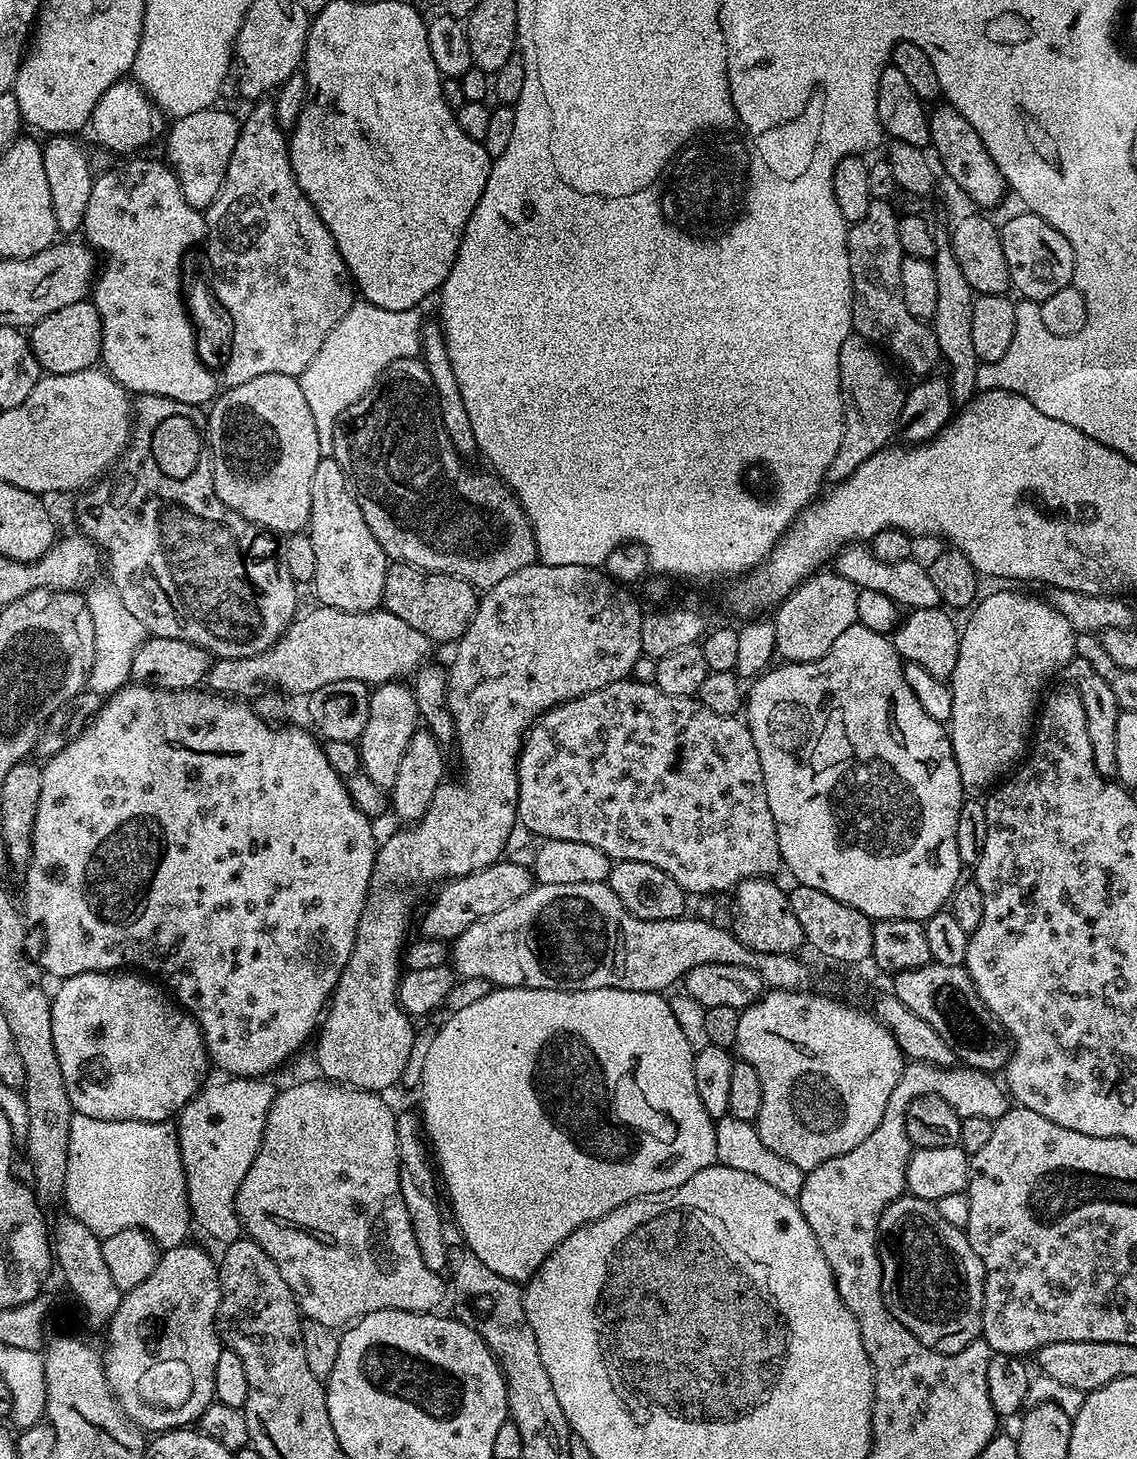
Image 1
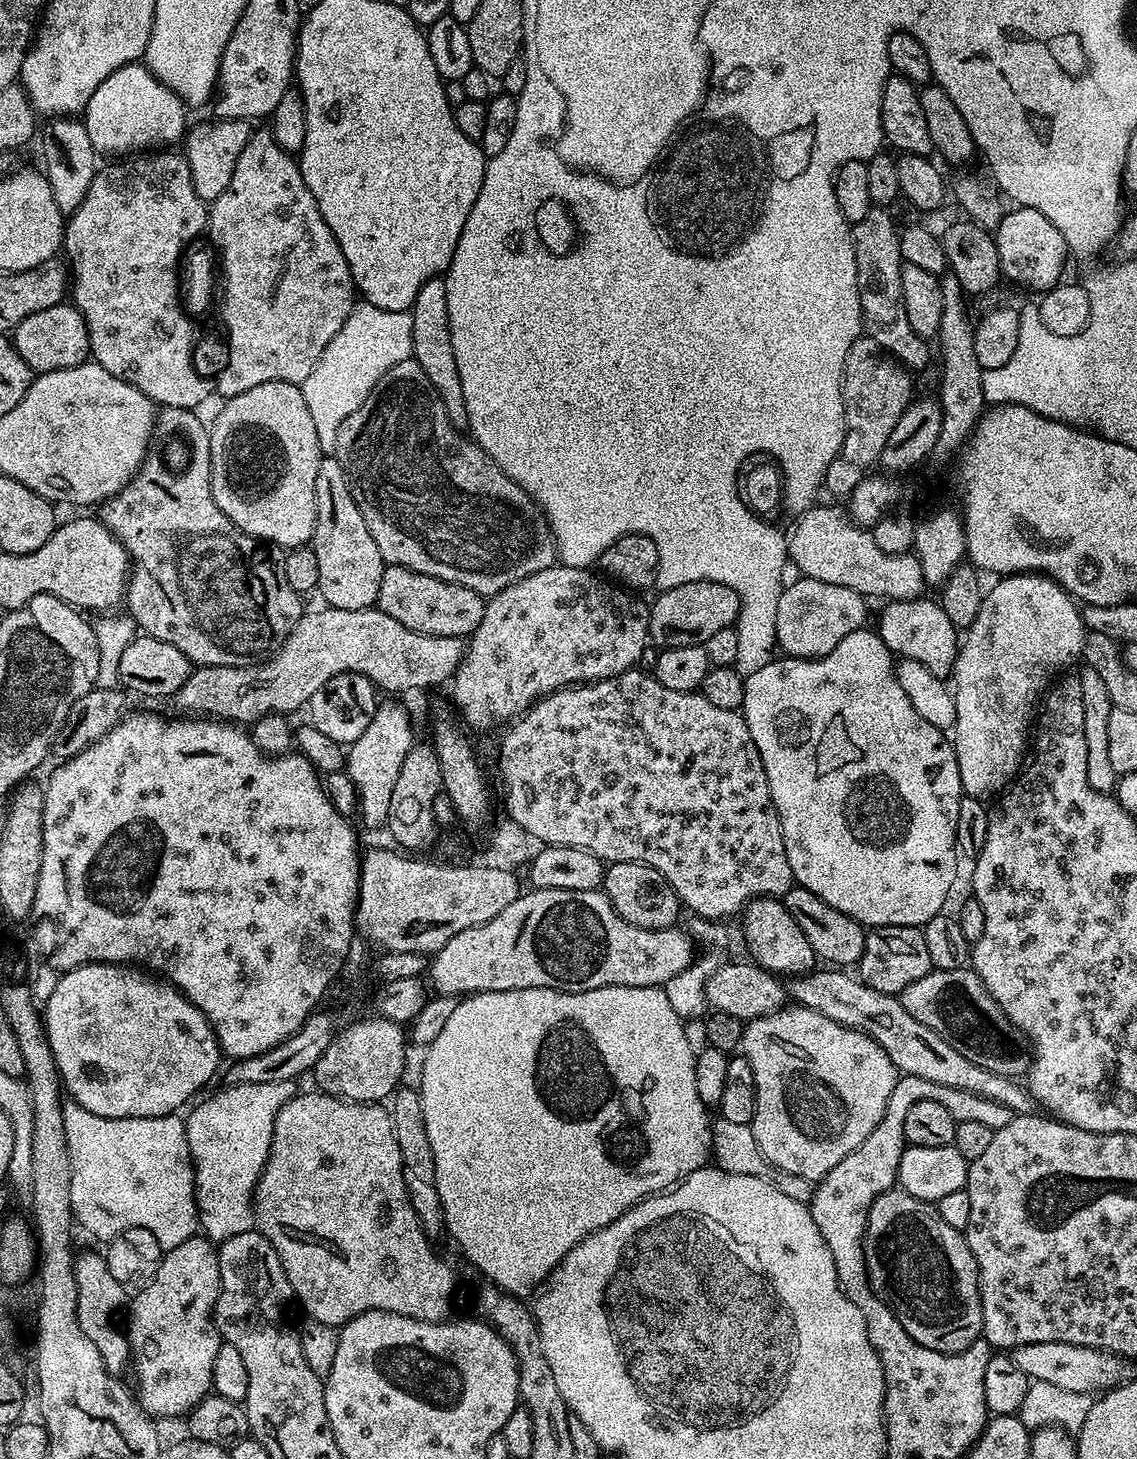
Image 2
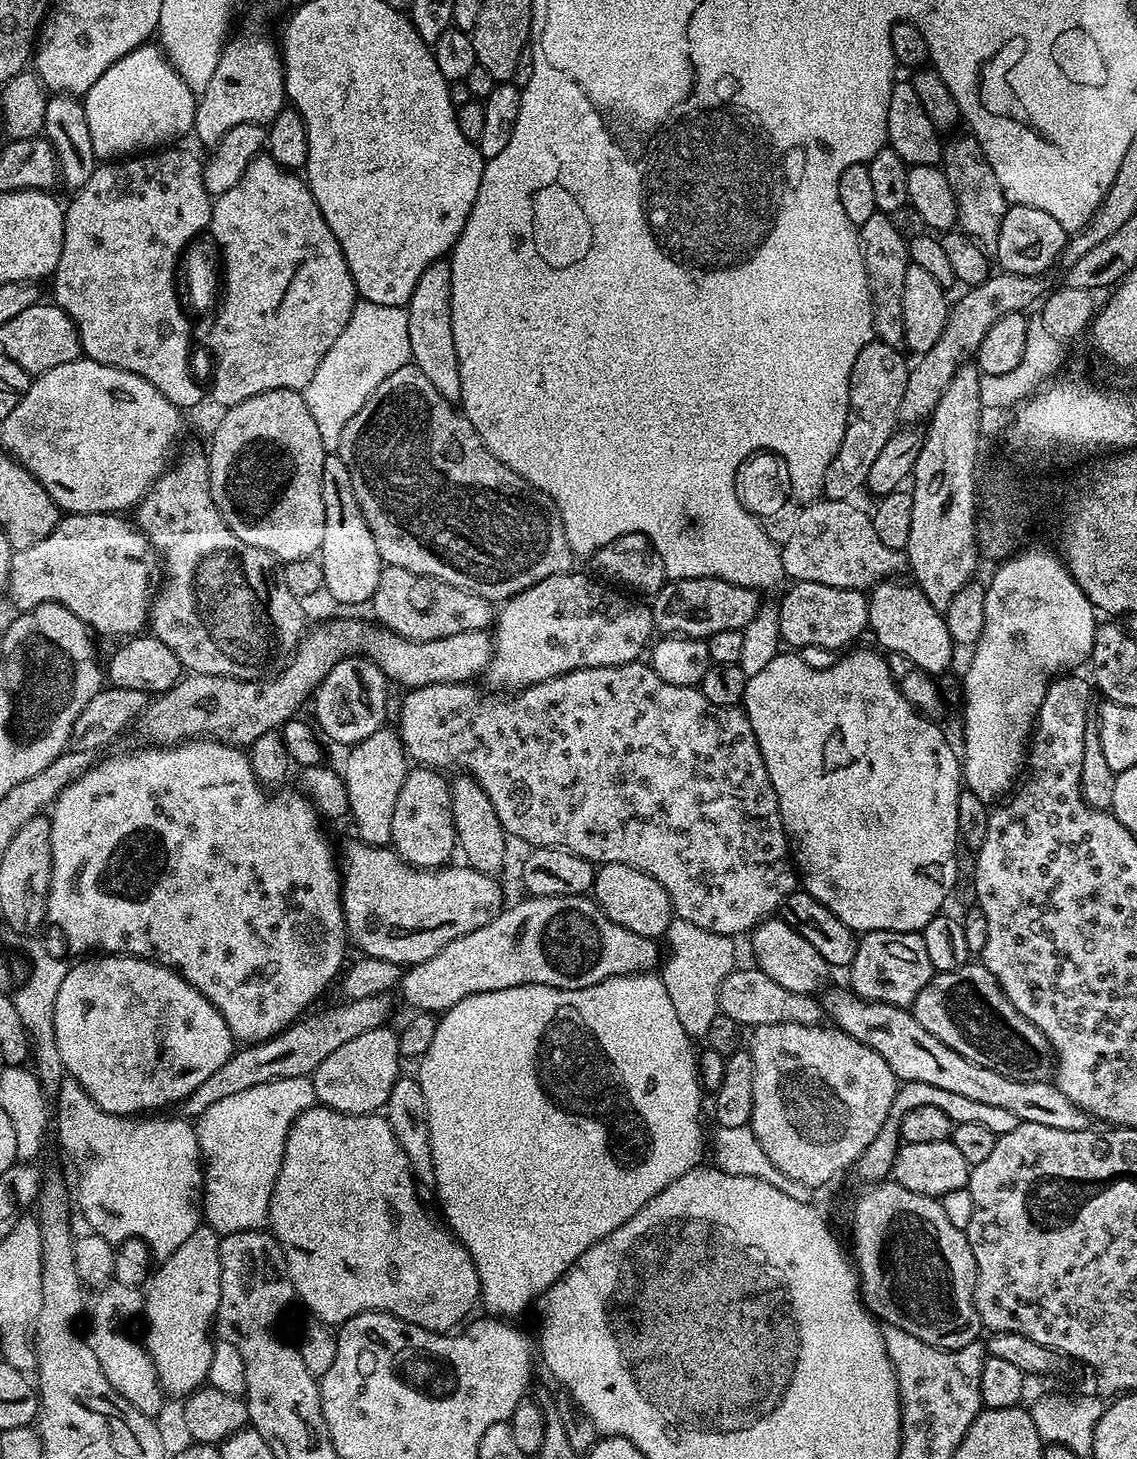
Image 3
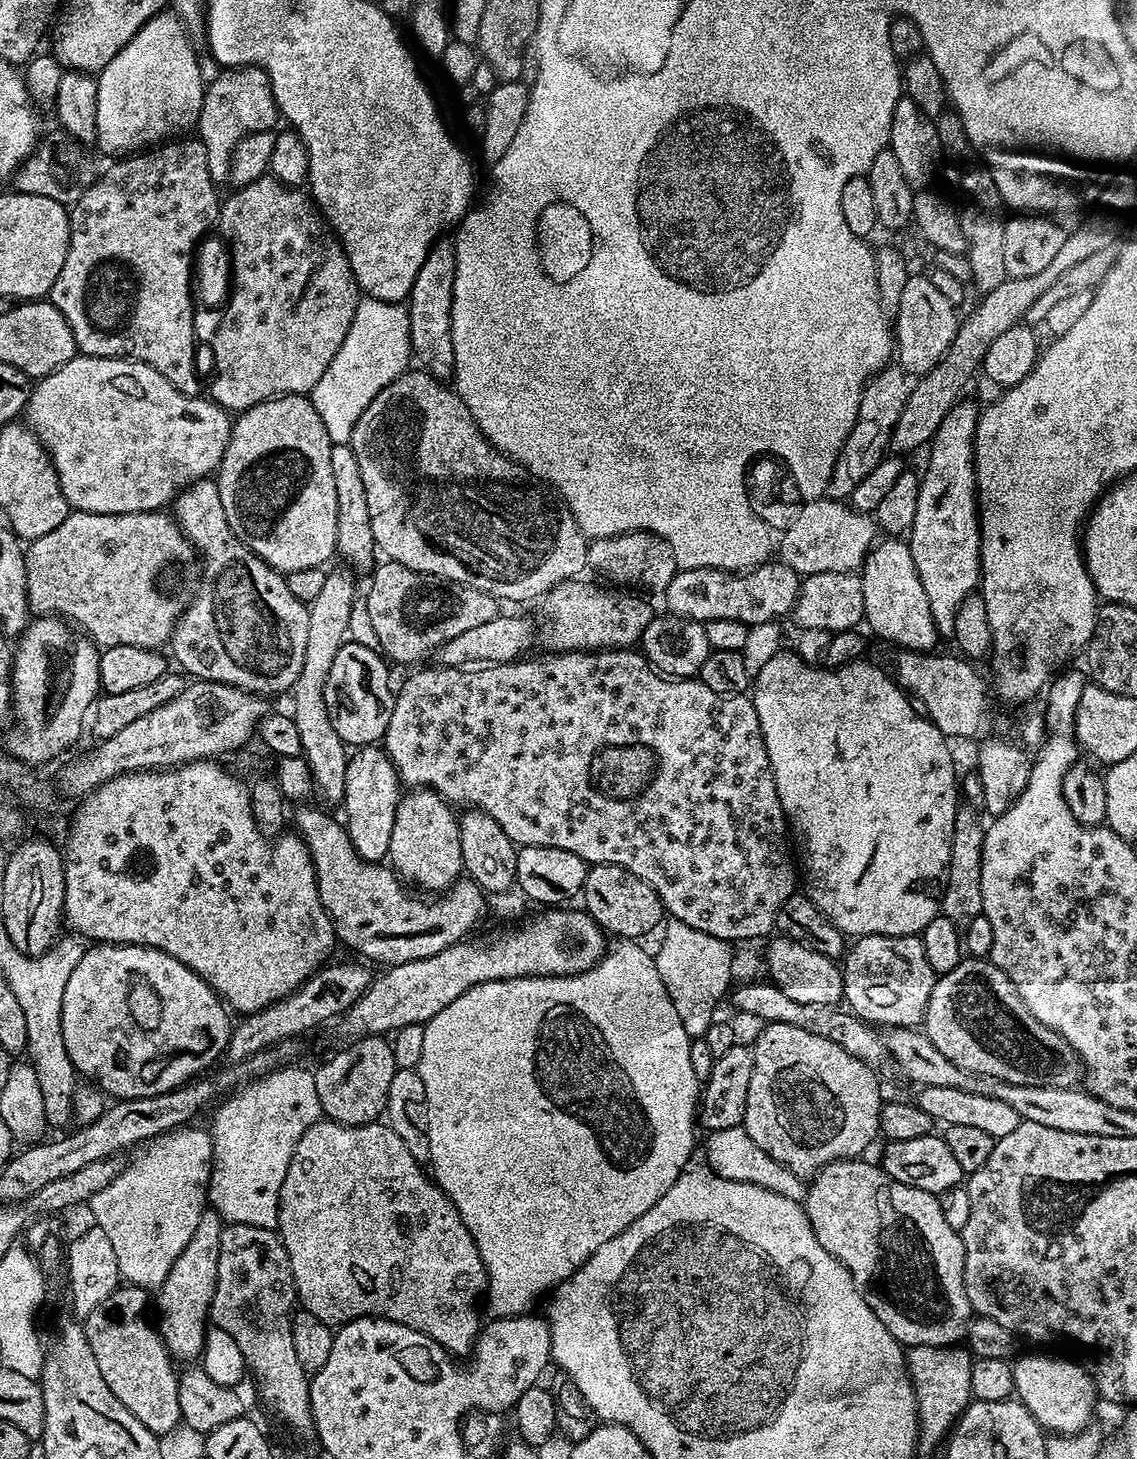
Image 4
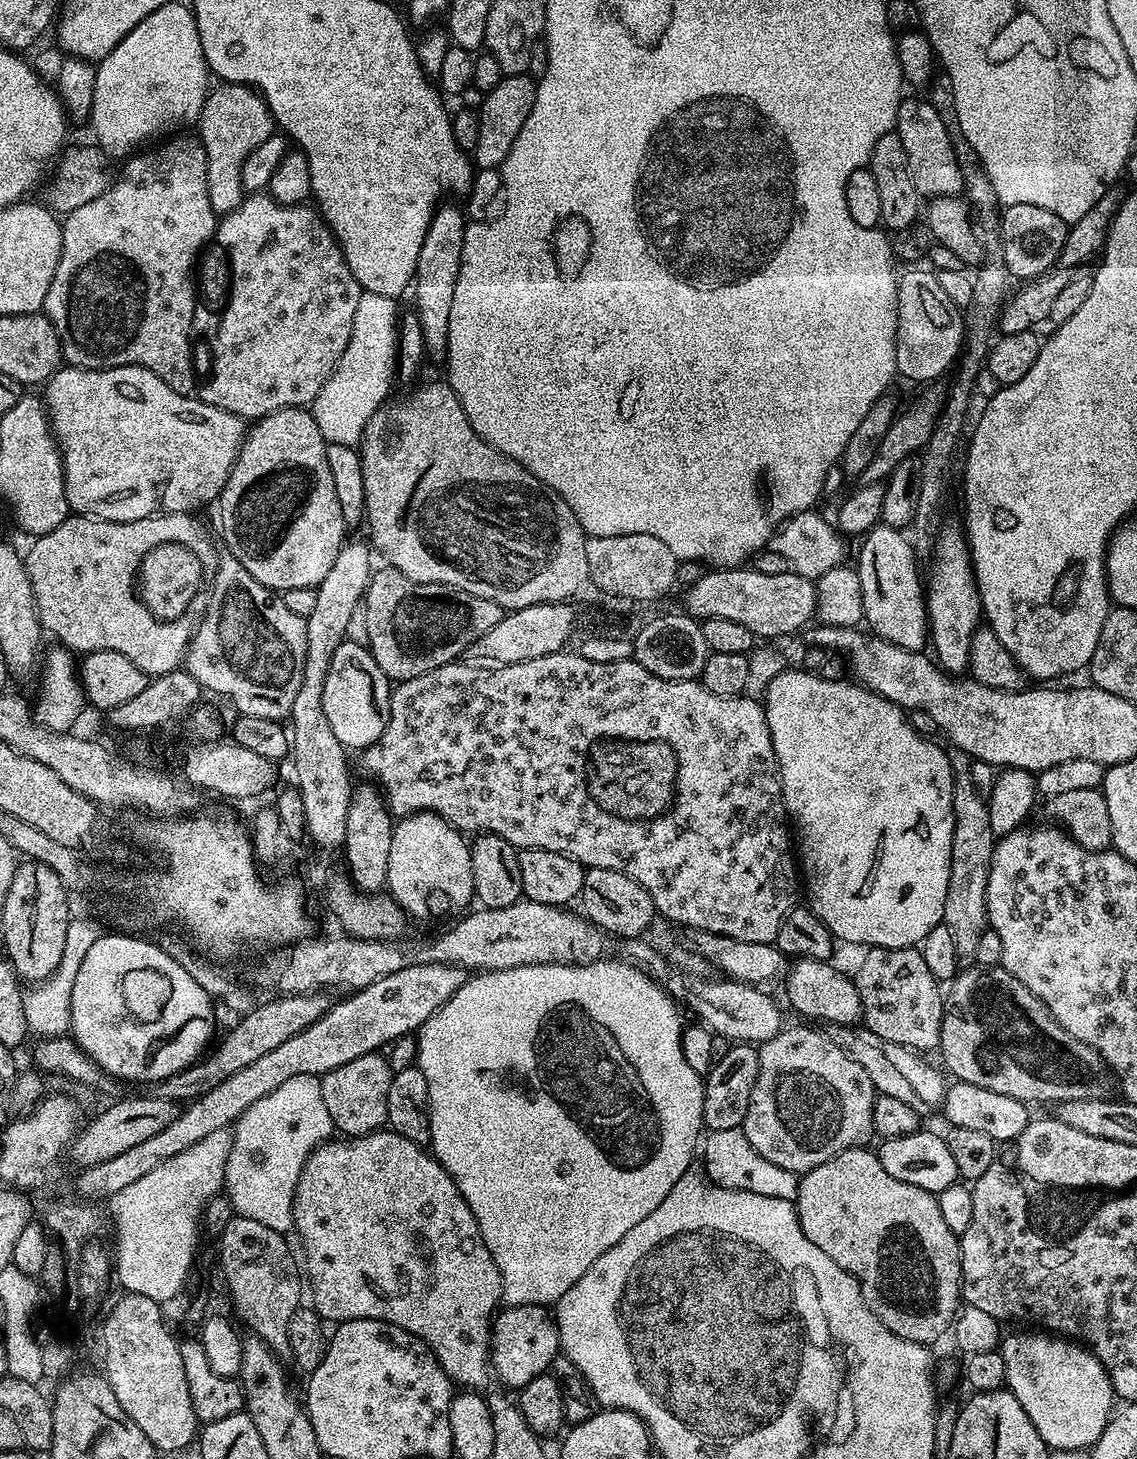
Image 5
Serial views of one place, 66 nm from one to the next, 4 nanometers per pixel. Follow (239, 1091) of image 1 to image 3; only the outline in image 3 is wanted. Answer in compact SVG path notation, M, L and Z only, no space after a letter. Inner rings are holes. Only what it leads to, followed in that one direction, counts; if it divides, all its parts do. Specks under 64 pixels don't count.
M309 1077L278 1078L274 1082L262 1082L262 1086L250 1086L250 1090L238 1094L229 1094L200 1115L194 1127L204 1170L202 1220L207 1227L226 1237L235 1232L255 1232L267 1225L270 1198L284 1161L288 1132L300 1113L316 1103L316 1091Z

